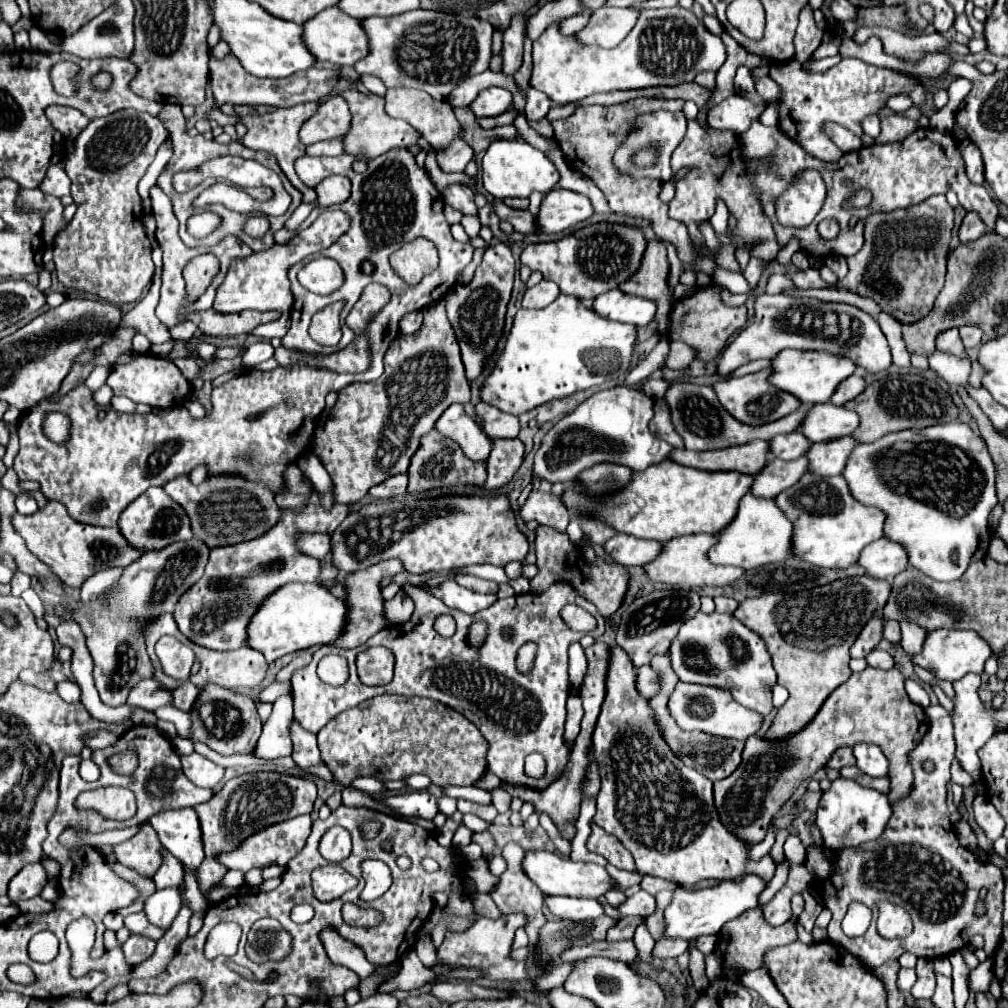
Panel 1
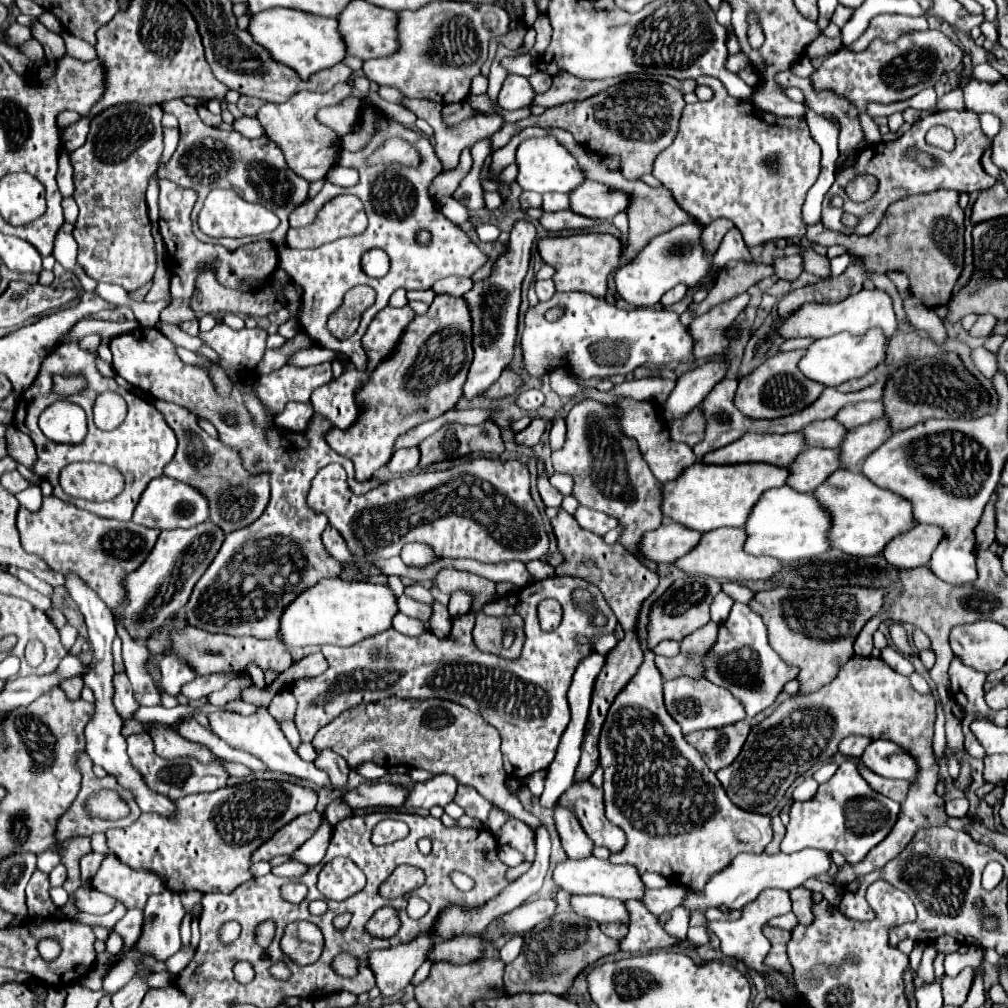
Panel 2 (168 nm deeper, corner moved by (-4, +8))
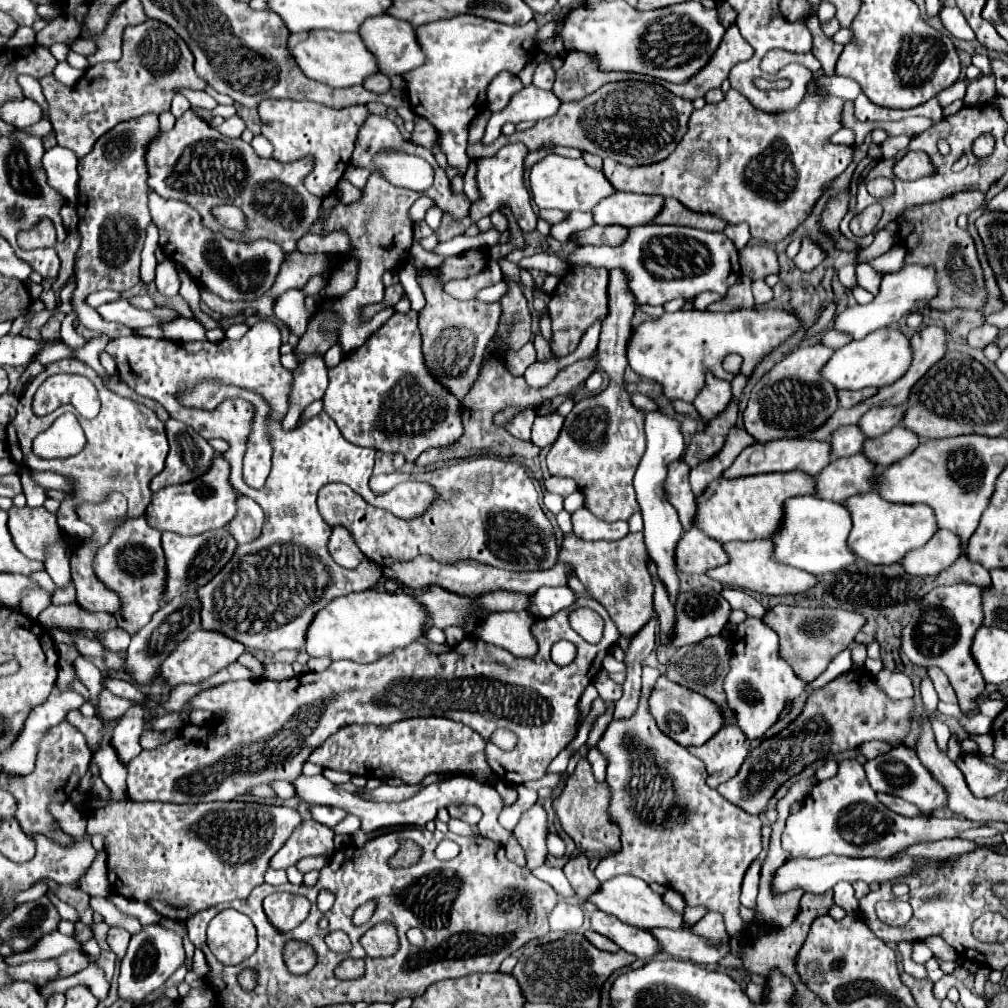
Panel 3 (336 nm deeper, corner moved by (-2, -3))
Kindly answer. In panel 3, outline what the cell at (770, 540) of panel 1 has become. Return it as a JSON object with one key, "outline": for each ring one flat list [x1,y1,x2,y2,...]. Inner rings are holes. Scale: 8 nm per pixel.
{"outline":[[794,497,784,505,784,523,774,535,774,557,780,563,798,567,812,575,834,573,854,563,856,555,848,549,848,533,852,529,850,513,844,505,824,501,820,497]]}

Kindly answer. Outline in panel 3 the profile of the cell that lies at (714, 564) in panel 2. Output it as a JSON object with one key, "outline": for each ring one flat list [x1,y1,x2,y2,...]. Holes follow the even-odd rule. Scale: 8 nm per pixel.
{"outline":[[762,539,762,541,732,541,726,543,724,549,730,555,730,563,724,567,716,567,712,571,708,571,706,575,710,575,712,579,736,587,736,589,744,589,744,591,756,591,756,593,764,593,764,595,788,595,788,593,806,593,808,589,812,589,816,585,816,577,800,571,796,567,790,565,780,565,780,561,776,561,772,557,774,553,774,545,770,539]]}

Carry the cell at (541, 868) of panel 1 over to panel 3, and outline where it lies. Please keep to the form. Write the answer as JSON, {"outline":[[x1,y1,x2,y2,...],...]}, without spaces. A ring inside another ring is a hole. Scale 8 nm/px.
{"outline":[[618,875,606,883,600,885,600,891,594,893,588,899,592,905,596,905,600,911,616,915,620,921,634,925,634,927,642,927,642,929,656,929,656,927,666,927,666,929,682,929,682,931,690,931,694,925,686,923,684,913,674,911,670,905,664,903,662,895,652,891,650,885,638,877,632,875]]}

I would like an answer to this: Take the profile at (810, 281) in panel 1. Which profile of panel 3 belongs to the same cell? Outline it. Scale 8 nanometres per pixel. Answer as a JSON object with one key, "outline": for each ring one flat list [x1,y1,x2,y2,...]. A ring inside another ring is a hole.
{"outline":[[746,245,740,249,740,265,742,273,750,279,764,279,770,273,778,273,776,251,766,245]]}

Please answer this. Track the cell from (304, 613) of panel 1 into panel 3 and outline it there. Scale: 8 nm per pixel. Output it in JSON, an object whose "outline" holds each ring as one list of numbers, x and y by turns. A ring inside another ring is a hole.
{"outline":[[376,589,350,593,334,599,312,621,306,633,306,651,310,657,350,659,356,663,374,663,394,649,420,641,428,629,424,605,406,593,380,593]]}

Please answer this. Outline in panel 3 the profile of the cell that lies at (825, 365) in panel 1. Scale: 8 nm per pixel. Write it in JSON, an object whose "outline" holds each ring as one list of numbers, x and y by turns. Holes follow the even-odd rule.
{"outline":[[876,329,864,339,852,341,832,355,832,359,822,369,822,377,828,379,836,389,864,389,864,387,884,387,898,381,912,363,912,347,906,333,900,329]]}

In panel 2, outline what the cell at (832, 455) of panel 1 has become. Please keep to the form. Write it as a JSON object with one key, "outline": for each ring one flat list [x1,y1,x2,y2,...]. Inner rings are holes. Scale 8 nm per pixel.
{"outline":[[886,418,874,420,866,426,856,426,854,430,850,430,846,434,846,442,842,442,842,446,838,446,838,450,842,454,842,466,850,470,858,462,864,462,864,458,870,452,874,452,890,434,892,434,892,430,888,428]]}

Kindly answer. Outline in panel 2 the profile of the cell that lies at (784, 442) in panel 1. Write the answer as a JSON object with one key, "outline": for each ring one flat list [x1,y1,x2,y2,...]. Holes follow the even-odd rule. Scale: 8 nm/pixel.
{"outline":[[820,420,820,422,812,422,810,426,806,426,802,434,806,434,806,446,836,448,844,438,846,428,840,426,836,420]]}

